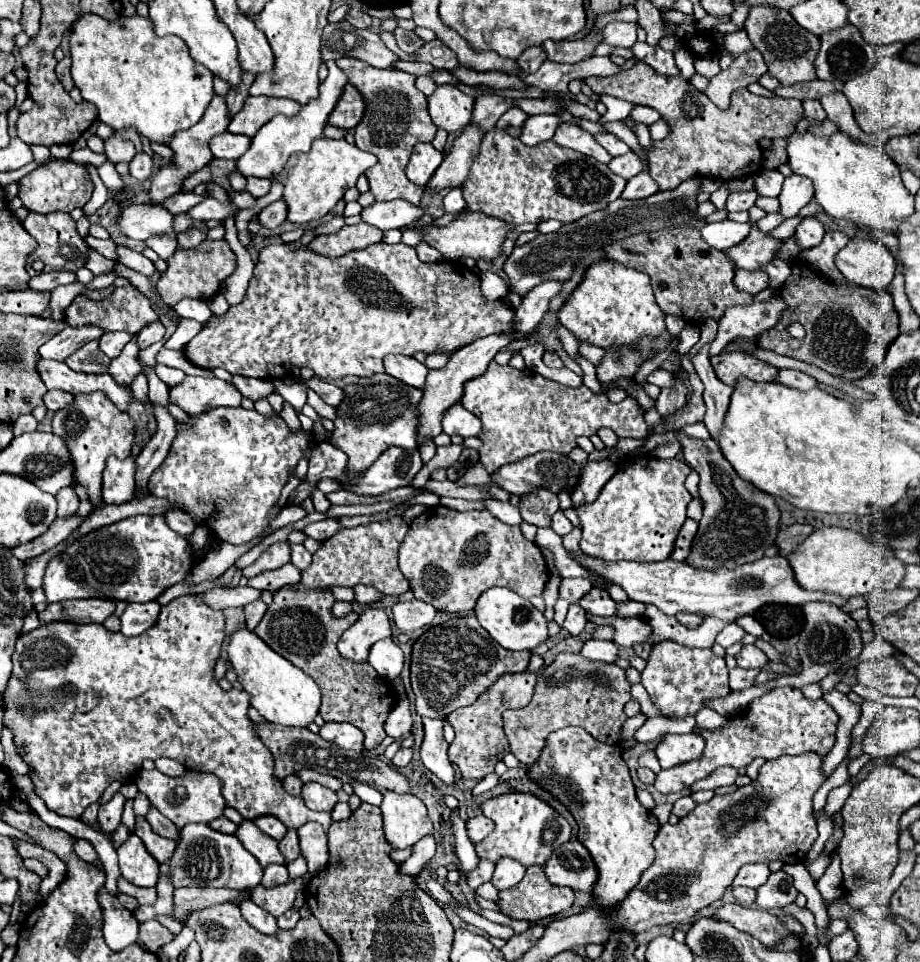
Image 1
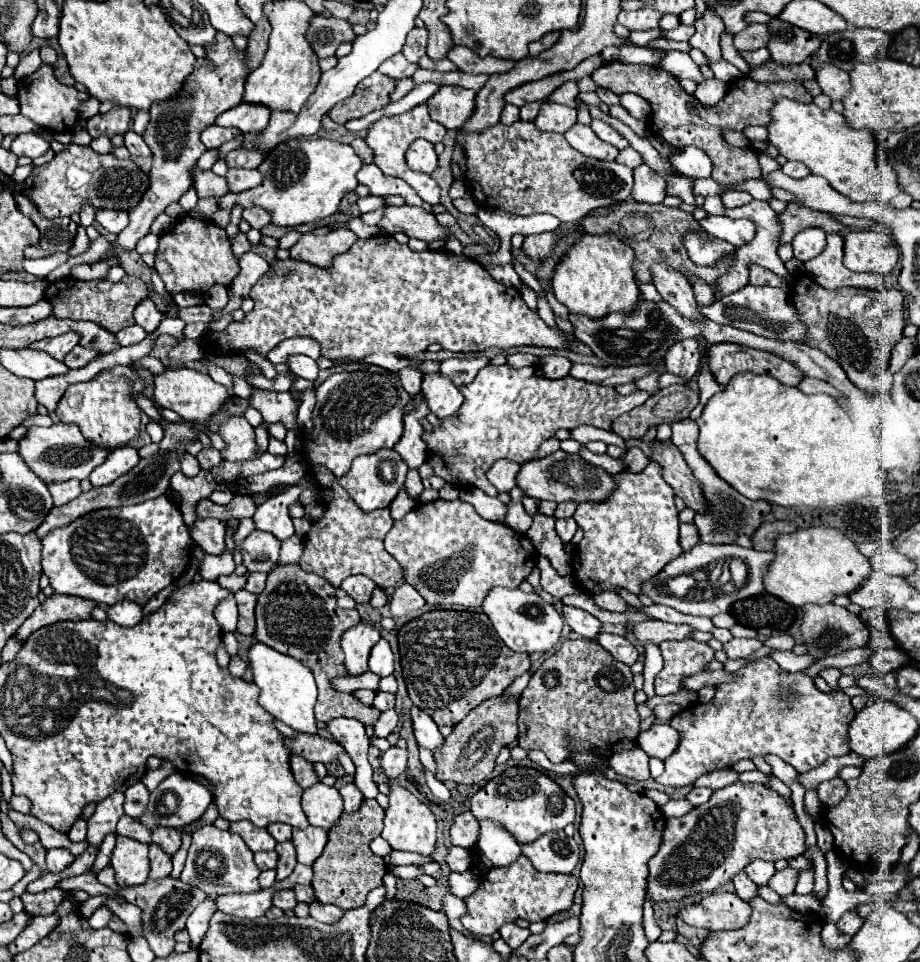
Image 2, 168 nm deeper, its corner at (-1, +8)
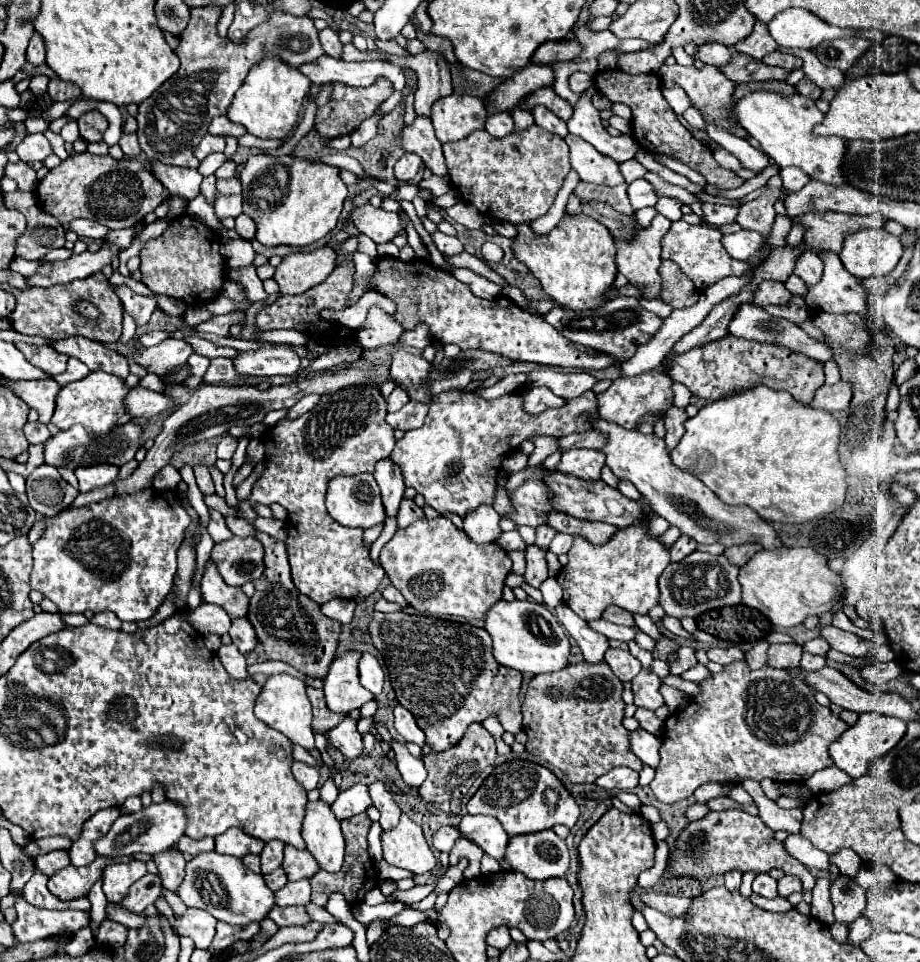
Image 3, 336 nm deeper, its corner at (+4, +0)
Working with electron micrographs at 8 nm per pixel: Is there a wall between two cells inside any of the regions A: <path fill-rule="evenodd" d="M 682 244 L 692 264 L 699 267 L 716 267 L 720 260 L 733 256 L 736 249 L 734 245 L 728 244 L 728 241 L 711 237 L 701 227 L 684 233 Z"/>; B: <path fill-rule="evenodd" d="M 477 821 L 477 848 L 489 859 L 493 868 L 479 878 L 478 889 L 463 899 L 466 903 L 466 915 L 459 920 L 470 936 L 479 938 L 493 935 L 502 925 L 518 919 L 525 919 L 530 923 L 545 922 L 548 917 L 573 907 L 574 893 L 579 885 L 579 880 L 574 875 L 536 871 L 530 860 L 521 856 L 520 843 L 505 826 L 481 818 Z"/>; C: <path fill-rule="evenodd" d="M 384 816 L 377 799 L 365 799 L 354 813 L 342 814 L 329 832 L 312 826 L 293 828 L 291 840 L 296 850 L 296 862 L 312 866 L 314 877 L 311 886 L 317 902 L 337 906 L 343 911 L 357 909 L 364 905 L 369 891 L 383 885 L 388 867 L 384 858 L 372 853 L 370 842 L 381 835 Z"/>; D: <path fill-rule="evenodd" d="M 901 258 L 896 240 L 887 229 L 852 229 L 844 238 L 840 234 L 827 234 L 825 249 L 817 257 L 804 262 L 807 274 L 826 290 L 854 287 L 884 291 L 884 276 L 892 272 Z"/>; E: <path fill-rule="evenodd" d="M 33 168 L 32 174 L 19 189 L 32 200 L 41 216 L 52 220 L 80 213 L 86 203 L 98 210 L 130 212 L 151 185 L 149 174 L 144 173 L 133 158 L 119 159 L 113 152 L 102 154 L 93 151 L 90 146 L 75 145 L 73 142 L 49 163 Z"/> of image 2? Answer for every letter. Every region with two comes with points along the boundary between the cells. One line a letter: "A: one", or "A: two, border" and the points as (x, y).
A: one
B: two, border (520, 855), (510, 864), (493, 868)
C: two, border (328, 832), (323, 851), (312, 865)
D: two, border (844, 238), (842, 261), (846, 266), (851, 270), (877, 272), (883, 276)
E: one

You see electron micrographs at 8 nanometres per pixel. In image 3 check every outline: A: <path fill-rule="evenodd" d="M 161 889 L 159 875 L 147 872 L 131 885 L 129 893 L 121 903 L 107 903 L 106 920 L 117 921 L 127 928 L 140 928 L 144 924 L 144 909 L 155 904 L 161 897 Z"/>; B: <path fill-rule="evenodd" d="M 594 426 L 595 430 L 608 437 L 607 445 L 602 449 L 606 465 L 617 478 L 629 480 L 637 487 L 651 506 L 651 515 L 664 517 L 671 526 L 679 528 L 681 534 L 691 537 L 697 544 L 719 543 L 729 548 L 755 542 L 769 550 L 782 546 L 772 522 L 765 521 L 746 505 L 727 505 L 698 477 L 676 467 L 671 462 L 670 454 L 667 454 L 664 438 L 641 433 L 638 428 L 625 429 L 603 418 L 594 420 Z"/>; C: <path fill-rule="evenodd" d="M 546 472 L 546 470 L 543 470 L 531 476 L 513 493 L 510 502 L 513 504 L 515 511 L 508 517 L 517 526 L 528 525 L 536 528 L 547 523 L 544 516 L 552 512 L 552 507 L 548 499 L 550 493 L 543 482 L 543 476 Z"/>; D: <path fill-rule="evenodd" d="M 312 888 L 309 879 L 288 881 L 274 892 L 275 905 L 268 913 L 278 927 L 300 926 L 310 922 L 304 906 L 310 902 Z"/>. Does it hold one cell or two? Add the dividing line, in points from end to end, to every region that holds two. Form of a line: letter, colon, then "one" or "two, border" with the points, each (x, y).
A: two, border (117, 904), (129, 910), (141, 914)
B: one
C: one
D: two, border (275, 904), (281, 906), (300, 904), (303, 906)

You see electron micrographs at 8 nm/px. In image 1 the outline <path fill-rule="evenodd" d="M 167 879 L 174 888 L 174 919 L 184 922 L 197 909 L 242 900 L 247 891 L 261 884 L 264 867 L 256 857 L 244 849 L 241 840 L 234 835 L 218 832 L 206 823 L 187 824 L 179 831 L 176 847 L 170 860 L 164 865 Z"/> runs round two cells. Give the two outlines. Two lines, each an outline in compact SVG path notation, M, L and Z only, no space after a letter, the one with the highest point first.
M206 823L187 824L179 831L176 847L170 860L164 865L167 879L173 888L215 887L233 890L253 890L261 884L264 867L256 857L244 849L241 840L234 835L218 832Z
M224 887L174 888L174 919L183 923L188 914L197 909L205 909L212 905L242 900L246 892L246 890L233 890Z

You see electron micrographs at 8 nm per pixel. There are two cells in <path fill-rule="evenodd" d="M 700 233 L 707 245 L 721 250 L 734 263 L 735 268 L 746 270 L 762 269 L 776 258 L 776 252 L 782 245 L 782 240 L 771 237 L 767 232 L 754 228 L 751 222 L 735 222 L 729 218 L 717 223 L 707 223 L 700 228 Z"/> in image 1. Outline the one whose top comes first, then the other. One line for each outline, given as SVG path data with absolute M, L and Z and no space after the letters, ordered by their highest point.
M727 218L717 223L705 224L700 228L700 233L707 245L724 252L734 245L740 245L749 235L751 228L754 228L751 222L735 222Z
M751 228L749 235L740 245L725 250L735 268L746 270L762 269L776 258L782 240L771 237L767 232Z

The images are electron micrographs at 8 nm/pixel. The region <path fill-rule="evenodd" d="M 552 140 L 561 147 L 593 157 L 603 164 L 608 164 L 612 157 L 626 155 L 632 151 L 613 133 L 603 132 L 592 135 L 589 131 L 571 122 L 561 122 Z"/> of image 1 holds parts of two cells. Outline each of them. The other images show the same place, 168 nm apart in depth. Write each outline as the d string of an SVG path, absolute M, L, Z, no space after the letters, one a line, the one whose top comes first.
M561 122L552 140L561 147L578 151L578 153L582 153L582 155L593 157L603 164L608 164L612 158L612 155L609 155L609 153L595 141L593 135L589 133L589 131L581 129L576 123Z
M603 132L595 133L593 138L609 155L612 157L618 157L619 155L626 155L629 151L632 151L630 147L626 145L619 137L616 137L613 133Z

